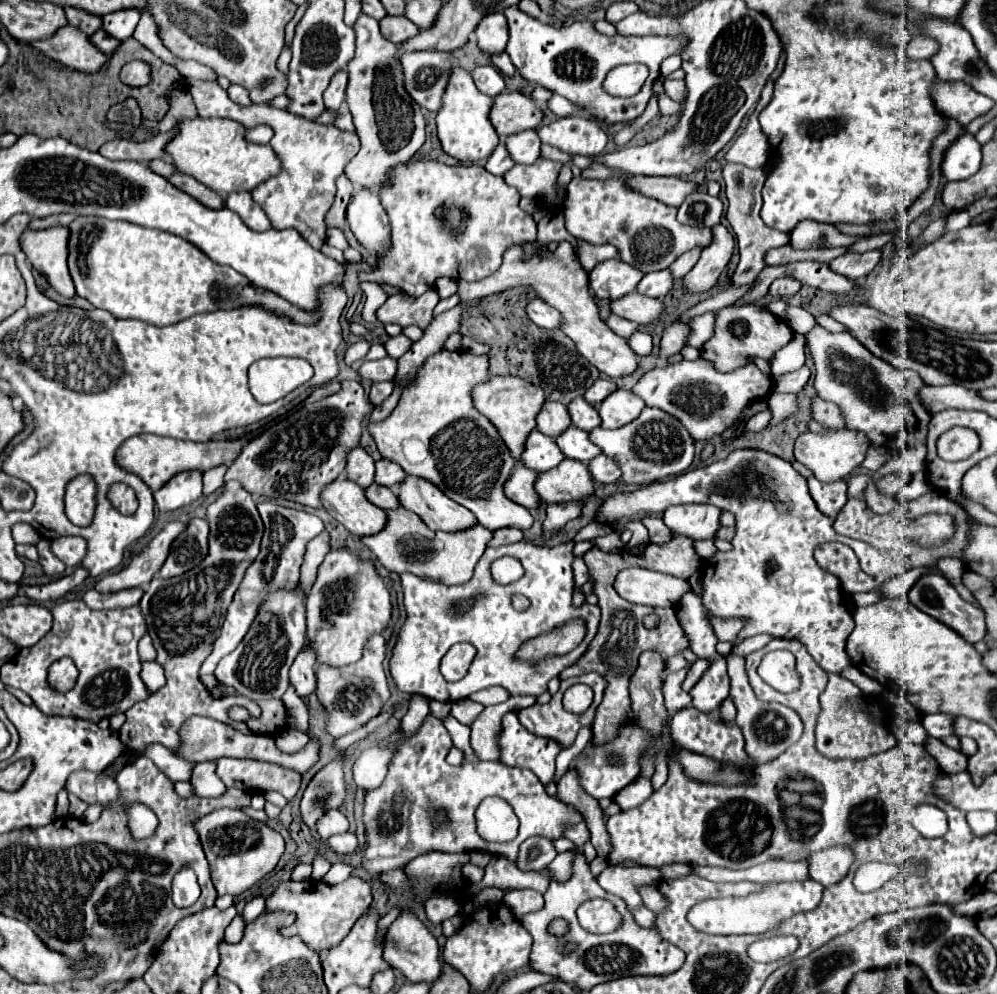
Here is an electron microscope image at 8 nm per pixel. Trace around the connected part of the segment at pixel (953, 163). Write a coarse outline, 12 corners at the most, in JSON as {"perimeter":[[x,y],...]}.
{"perimeter":[[966,128],[946,150],[942,174],[964,180],[980,170],[980,144]]}

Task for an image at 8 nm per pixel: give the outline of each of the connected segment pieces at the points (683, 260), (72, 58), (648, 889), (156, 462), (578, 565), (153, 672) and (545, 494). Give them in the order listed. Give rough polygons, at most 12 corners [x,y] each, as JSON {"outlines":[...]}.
{"outlines":[[[698,248],[686,252],[670,266],[674,280],[692,270],[698,262]],[[74,26],[30,42],[46,58],[96,72],[108,54]],[[654,886],[638,888],[652,912],[662,912],[664,902]],[[128,438],[118,464],[150,490],[240,454],[238,440]],[[582,558],[574,560],[574,584],[588,582],[588,568]],[[142,662],[142,682],[148,692],[164,684],[164,668],[158,662]],[[564,458],[534,484],[546,504],[586,500],[594,482],[586,464]]]}

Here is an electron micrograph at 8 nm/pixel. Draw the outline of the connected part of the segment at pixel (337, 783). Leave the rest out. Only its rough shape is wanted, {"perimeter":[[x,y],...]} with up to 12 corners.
{"perimeter":[[328,764],[308,784],[306,824],[344,800],[342,764]]}

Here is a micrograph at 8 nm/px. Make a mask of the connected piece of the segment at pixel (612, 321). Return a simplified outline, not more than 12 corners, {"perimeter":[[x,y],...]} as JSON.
{"perimeter":[[608,316],[606,326],[622,338],[636,332],[636,322]]}

